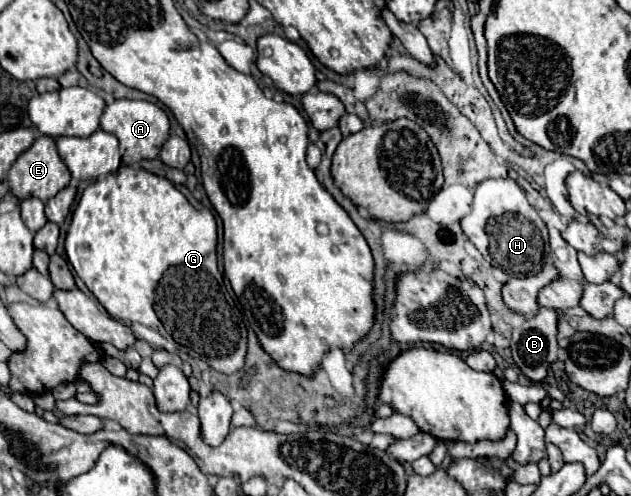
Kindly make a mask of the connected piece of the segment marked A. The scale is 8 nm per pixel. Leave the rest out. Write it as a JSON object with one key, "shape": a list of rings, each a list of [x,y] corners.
{"shape":[[[115,100],[109,104],[101,116],[101,128],[109,134],[115,134],[119,140],[119,150],[125,164],[135,164],[139,160],[153,160],[159,156],[159,150],[163,148],[163,142],[169,138],[169,118],[167,114],[147,102],[147,100]]]}

